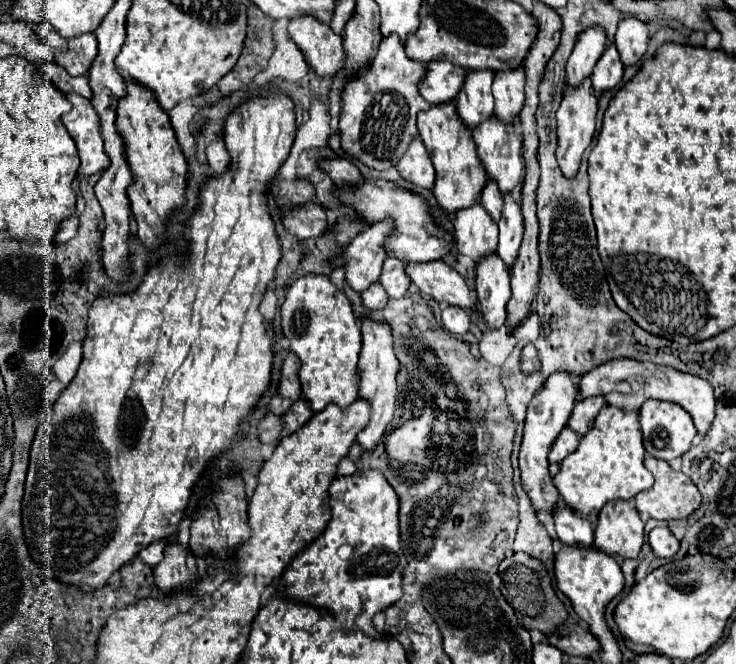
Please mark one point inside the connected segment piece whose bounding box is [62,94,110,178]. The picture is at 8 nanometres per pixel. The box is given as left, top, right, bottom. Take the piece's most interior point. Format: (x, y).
(82, 122)

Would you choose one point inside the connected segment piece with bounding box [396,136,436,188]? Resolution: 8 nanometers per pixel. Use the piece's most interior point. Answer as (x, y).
(415, 167)

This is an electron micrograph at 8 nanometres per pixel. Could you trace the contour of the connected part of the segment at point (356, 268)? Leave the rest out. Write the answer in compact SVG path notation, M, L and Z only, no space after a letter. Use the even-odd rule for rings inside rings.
M380 220L364 228L346 248L346 282L356 290L364 292L368 284L376 282L382 272L382 262L388 256L384 252L384 240L392 232L392 220Z

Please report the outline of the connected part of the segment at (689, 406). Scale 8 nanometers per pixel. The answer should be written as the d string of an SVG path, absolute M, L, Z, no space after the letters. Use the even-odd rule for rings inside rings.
M616 358L608 360L592 372L586 372L580 378L580 396L606 396L610 392L620 392L620 394L636 394L642 392L646 398L656 398L656 400L668 400L678 406L682 406L692 418L700 434L704 434L714 418L714 390L706 380L700 380L698 376L680 372L676 368L652 364L652 362L636 362L628 358Z

